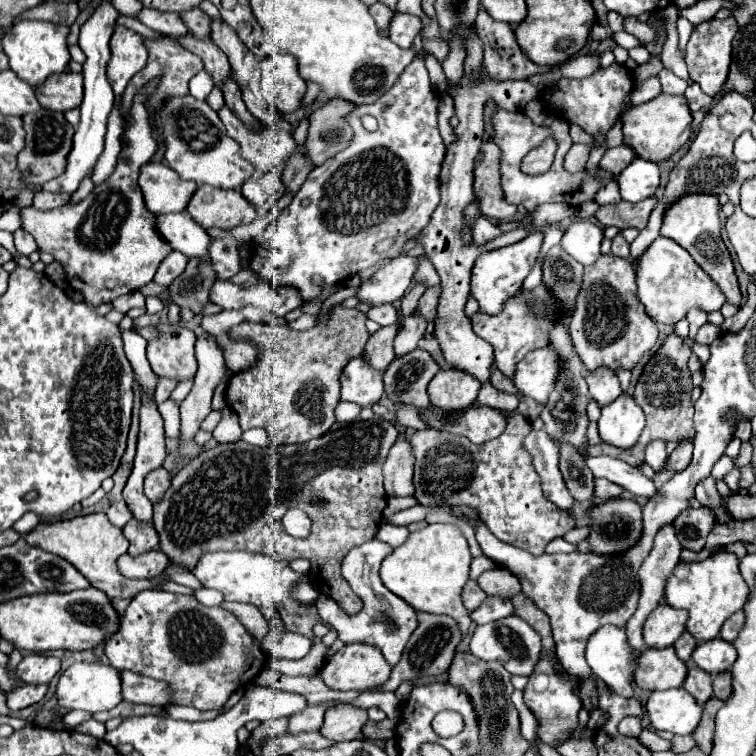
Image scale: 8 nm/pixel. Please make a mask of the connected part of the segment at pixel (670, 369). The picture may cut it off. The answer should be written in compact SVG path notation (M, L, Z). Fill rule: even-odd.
M676 332L668 334L664 344L652 354L648 364L642 370L642 376L638 378L638 384L634 388L634 400L640 404L640 408L646 414L646 428L630 450L620 450L610 444L598 444L590 446L588 454L590 456L612 456L612 458L622 458L630 466L640 466L644 462L644 448L652 440L662 440L662 442L679 442L684 439L693 439L695 430L692 428L692 416L694 416L694 404L690 400L692 394L692 380L690 380L690 370L688 370L688 358L690 358L690 344L680 338Z

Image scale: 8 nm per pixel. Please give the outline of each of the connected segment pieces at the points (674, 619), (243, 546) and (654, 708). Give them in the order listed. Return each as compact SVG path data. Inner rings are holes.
M658 604L644 622L644 644L648 648L672 646L678 636L686 630L688 612L670 608L668 604Z
M372 418L372 420L364 420L364 422L354 422L346 428L340 428L340 430L334 430L334 432L328 432L326 436L320 436L316 440L310 440L308 444L290 444L290 446L272 446L272 448L258 448L258 446L252 446L252 444L246 444L246 442L234 442L234 444L220 444L212 450L206 450L202 452L200 456L196 456L194 460L190 460L186 466L182 466L176 476L172 478L172 484L170 488L166 490L166 494L162 496L160 502L156 502L156 514L162 516L162 536L164 536L164 552L168 554L170 562L174 566L182 566L184 570L192 572L194 566L198 564L198 560L210 552L210 550L252 550L252 552L262 552L262 554L268 554L276 560L296 560L296 558L306 558L310 560L312 564L312 570L310 570L310 584L324 596L332 598L338 602L338 606L346 612L346 614L356 614L360 612L362 604L360 604L360 598L354 596L352 588L348 586L348 582L342 578L340 574L340 564L342 564L342 558L354 548L354 546L360 546L368 540L372 540L376 536L376 530L380 526L380 520L382 520L382 510L386 506L386 492L384 492L384 486L382 486L382 464L390 452L390 448L394 446L396 438L398 438L398 428L394 422L390 422L388 418ZM288 508L302 508L310 514L310 520L312 520L312 532L306 540L292 540L284 530L282 530L282 516L286 514Z
M674 688L674 690L664 690L664 692L658 692L654 690L646 702L646 712L648 712L648 718L650 718L650 724L656 728L656 730L670 730L672 734L692 734L694 728L698 726L700 722L700 714L702 714L702 708L696 704L694 696L690 696L684 688Z

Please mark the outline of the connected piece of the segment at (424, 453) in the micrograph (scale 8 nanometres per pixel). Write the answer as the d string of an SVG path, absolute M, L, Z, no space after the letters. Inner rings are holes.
M514 412L508 416L504 432L486 442L472 444L464 436L446 430L418 430L410 442L416 456L416 500L422 506L472 506L478 510L480 520L502 542L522 548L534 556L544 554L550 540L564 536L576 524L570 510L556 508L540 488L530 456L522 448L524 436L532 430L530 422Z

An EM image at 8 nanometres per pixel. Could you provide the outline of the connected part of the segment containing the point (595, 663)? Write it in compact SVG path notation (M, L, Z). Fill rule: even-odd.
M598 628L588 638L586 662L592 668L592 674L604 680L618 696L632 698L632 672L636 668L636 660L632 658L632 650L622 628Z

